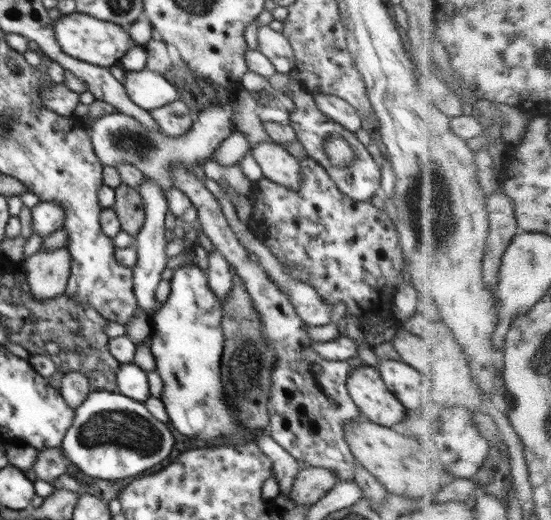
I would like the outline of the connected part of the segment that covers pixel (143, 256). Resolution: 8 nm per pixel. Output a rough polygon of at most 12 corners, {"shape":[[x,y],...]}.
{"shape":[[154,180],[137,189],[146,218],[132,268],[137,304],[151,318],[170,255],[165,241],[168,203]]}

